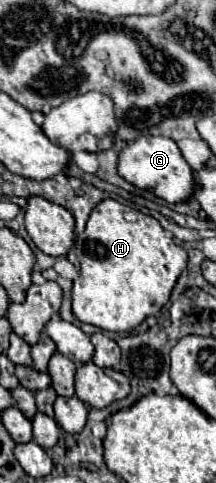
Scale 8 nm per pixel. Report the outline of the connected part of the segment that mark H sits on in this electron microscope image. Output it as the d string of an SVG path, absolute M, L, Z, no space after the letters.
M111 198L99 202L91 212L85 232L81 238L75 238L75 254L81 264L81 282L73 284L73 314L85 324L111 332L133 330L147 316L161 310L161 306L169 300L179 274L187 266L187 252L173 242L171 232L163 230L153 216L123 206Z

